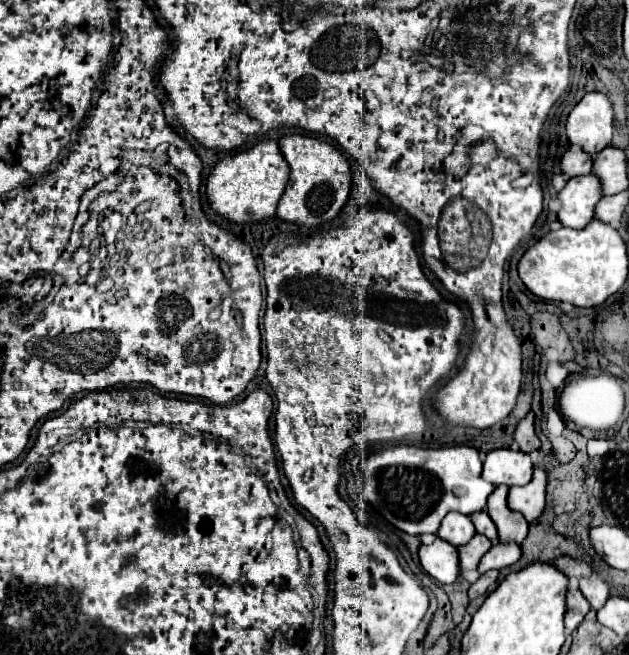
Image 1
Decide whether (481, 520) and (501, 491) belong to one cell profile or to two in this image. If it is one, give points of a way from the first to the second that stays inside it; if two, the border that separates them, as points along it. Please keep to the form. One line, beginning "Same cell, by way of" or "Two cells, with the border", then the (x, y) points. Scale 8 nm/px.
Two cells, with the border (485, 509), (486, 512), (491, 516), (491, 519), (494, 521), (494, 524), (496, 525), (498, 533), (498, 543)

